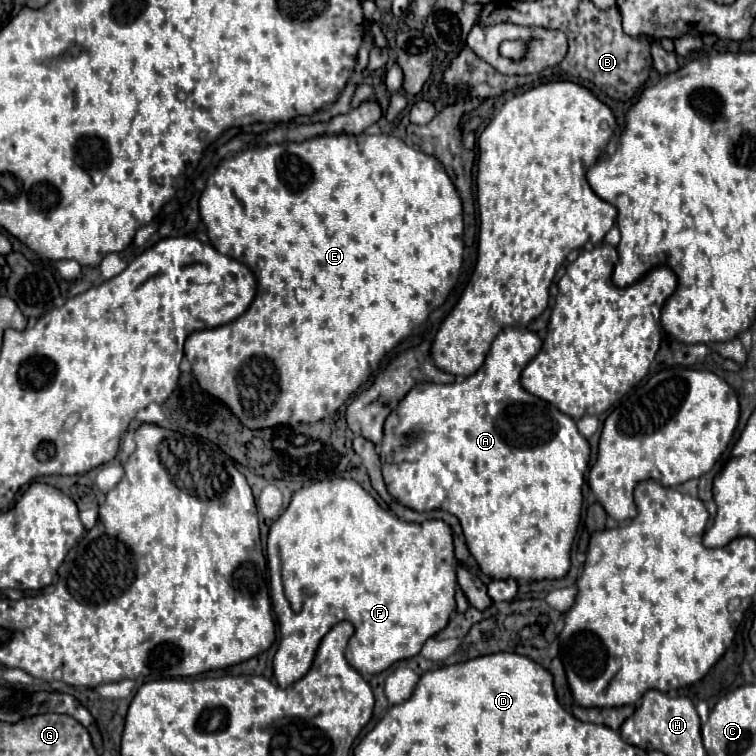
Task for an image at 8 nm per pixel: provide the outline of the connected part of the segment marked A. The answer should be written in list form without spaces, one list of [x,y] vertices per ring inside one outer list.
[[[506,327],[492,341],[492,347],[490,347],[480,371],[466,377],[462,383],[440,383],[440,385],[416,383],[416,387],[410,389],[410,393],[398,403],[398,407],[392,411],[392,415],[388,415],[388,419],[384,423],[384,439],[382,439],[382,447],[380,447],[380,459],[382,459],[382,475],[386,481],[388,493],[394,499],[398,499],[402,505],[406,505],[414,511],[444,509],[444,511],[456,515],[460,519],[462,529],[464,529],[466,545],[468,545],[472,557],[476,559],[480,571],[492,579],[508,579],[508,577],[532,579],[532,581],[534,579],[562,579],[570,569],[570,549],[572,549],[572,543],[574,543],[574,537],[578,531],[578,523],[580,523],[582,483],[584,483],[584,473],[586,473],[588,461],[590,461],[590,443],[586,441],[586,437],[580,435],[576,421],[570,415],[562,413],[560,409],[556,409],[556,413],[554,413],[552,403],[528,393],[520,385],[520,373],[530,363],[530,359],[534,359],[538,355],[540,347],[542,347],[542,341],[534,331],[522,329],[522,327]]]

